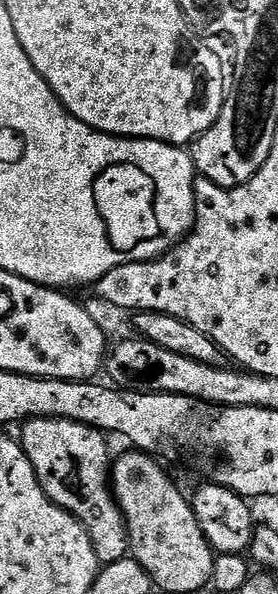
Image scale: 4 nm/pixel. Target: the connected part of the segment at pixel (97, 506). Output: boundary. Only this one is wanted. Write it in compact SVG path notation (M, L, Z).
M28 419L21 424L22 435L20 442L28 461L32 461L32 469L44 489L44 493L60 509L64 509L88 533L92 541L92 549L96 553L99 564L115 563L130 555L130 538L126 522L122 516L122 510L118 502L114 500L111 484L108 482L108 472L112 467L112 454L106 444L107 436L96 427L90 427L87 423L77 423L72 419Z

